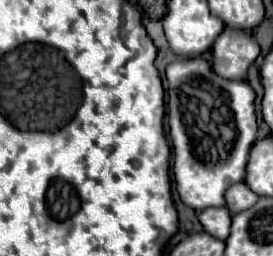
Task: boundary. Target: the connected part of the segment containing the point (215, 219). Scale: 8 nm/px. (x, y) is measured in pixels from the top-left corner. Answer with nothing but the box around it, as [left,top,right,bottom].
[198,206,232,240]

